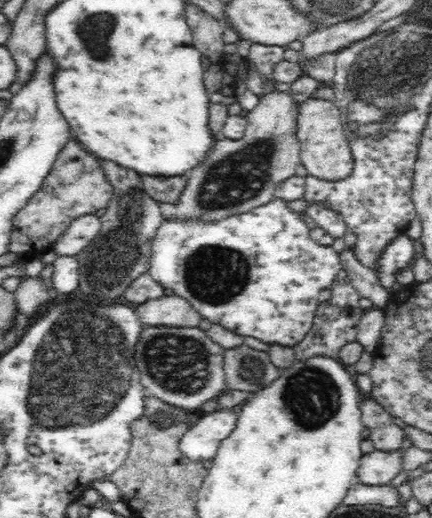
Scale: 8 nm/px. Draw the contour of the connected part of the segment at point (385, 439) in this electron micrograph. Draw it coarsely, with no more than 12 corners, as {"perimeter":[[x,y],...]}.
{"perimeter":[[364,398],[362,421],[379,452],[399,450],[404,430],[379,402]]}

